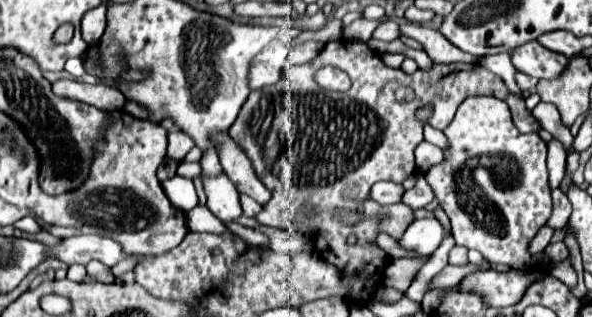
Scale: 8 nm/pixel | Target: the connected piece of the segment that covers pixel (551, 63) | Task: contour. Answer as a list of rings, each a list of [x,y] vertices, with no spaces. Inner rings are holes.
[[[537,40],[515,48],[511,52],[511,60],[517,70],[523,70],[527,76],[533,76],[537,80],[559,78],[569,64],[567,56],[539,46]]]

